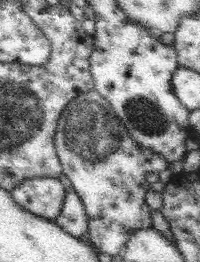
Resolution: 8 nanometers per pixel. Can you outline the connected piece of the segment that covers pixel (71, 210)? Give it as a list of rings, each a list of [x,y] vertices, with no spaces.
[[[70,187],[67,192],[64,206],[60,217],[56,218],[56,223],[76,238],[87,240],[89,223],[88,215],[84,203],[80,197]]]

